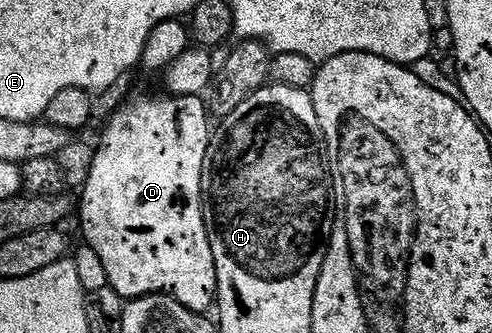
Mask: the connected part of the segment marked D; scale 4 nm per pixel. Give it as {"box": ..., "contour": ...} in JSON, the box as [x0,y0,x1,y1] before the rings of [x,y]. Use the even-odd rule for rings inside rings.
{"box":[81,94,219,314],"contour":[[[162,94],[163,96],[147,96],[144,100],[135,100],[132,104],[127,104],[111,121],[107,124],[107,129],[103,132],[103,137],[97,141],[97,147],[95,148],[95,157],[93,158],[92,169],[89,170],[88,180],[82,186],[81,195],[83,195],[83,204],[81,200],[81,210],[83,206],[83,236],[85,239],[86,247],[97,250],[97,254],[101,257],[101,263],[105,265],[105,274],[107,275],[108,285],[113,289],[117,290],[117,294],[121,294],[124,301],[136,300],[139,296],[172,296],[177,302],[181,302],[181,306],[185,306],[189,310],[200,314],[210,313],[213,305],[216,303],[219,287],[217,286],[217,270],[215,269],[215,263],[213,262],[213,250],[209,246],[209,234],[205,230],[205,218],[203,217],[203,199],[201,198],[201,174],[203,173],[203,167],[205,166],[205,158],[207,157],[207,151],[211,145],[211,138],[213,135],[213,124],[209,119],[209,108],[206,103],[198,96],[172,96],[170,94]]]}

